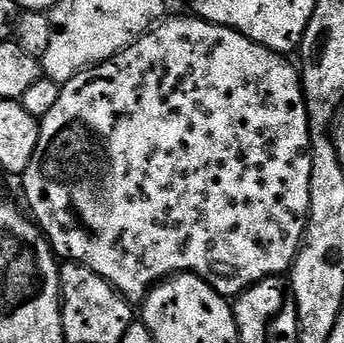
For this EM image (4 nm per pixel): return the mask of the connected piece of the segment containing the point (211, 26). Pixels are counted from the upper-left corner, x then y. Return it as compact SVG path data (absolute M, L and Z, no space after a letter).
M188 16L189 18L166 17L157 23L148 34L135 44L131 44L126 50L110 58L108 62L101 63L88 70L80 70L72 80L61 86L59 100L55 100L55 108L47 112L45 118L40 119L40 132L38 136L38 146L34 150L34 156L29 166L24 172L25 181L25 202L29 205L28 213L32 221L36 223L42 234L45 235L48 243L53 248L53 253L58 259L71 262L82 262L87 268L91 268L99 276L103 276L107 281L121 293L131 304L141 304L145 301L146 294L159 282L164 282L167 278L172 278L179 274L195 274L199 278L205 279L205 283L215 291L216 294L223 295L226 300L236 299L237 295L244 290L250 290L257 282L265 278L275 278L288 275L293 268L293 262L297 258L297 253L301 247L301 241L305 239L305 225L309 219L309 205L311 204L311 136L309 135L309 113L305 107L305 93L301 90L301 76L296 65L289 63L288 57L275 53L274 50L263 48L255 44L247 36L235 32L226 26L216 26L214 22L205 22L202 18Z

